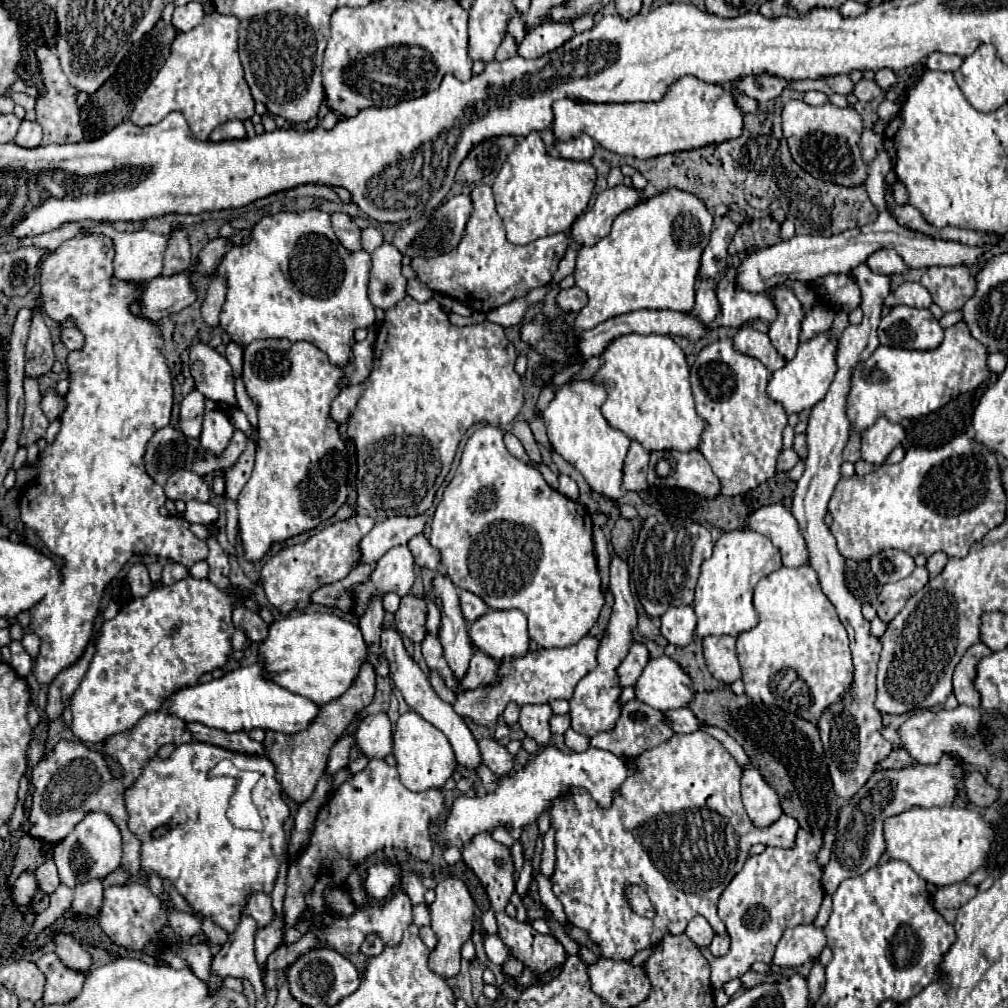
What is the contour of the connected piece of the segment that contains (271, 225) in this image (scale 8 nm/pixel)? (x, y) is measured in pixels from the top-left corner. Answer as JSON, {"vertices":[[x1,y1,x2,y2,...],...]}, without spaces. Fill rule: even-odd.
{"vertices":[[312,209,312,211,304,211,304,213,276,213,270,217,264,217,256,223,256,227,252,229,252,241,248,245,240,245,240,247,232,247,224,259,218,265,218,275,226,277,228,281,228,293,226,293,226,303,222,307,220,313,220,327,224,331,230,333,232,341,240,343,240,345,250,345,256,339,268,339,268,337,276,337,276,339,290,339,290,341,308,341,314,347,318,347,320,351,324,351,330,357,332,365,346,365,350,361,352,355,352,343,354,343,354,329,358,327,370,327,374,323,374,305,368,299,368,279,370,279,370,255,366,251,348,251,344,247,340,247,340,241,336,239,332,227,330,227,330,215]]}

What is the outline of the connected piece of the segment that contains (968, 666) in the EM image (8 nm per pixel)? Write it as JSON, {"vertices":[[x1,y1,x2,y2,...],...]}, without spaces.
{"vertices":[[976,643,972,645,964,657,960,659,960,663,956,665,956,671,954,671,954,695,958,699,960,705,970,705,974,709,980,707,980,699,978,699,978,691,974,691,974,685,972,685,972,679,974,679,974,667,978,665,978,661,986,655,990,655,992,651,984,645,984,643]]}

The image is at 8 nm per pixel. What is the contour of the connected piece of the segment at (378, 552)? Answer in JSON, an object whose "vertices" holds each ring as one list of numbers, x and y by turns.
{"vertices":[[426,513,414,517,386,517,362,539,362,563,376,563,388,549,406,545,412,537,420,535,426,525]]}

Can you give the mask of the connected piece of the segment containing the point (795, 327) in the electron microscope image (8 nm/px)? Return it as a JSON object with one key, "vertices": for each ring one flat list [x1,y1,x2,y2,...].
{"vertices":[[776,287,768,293,778,315,770,323,768,337,776,351,786,359,794,359,800,343,800,325,804,321,804,305,788,287]]}

